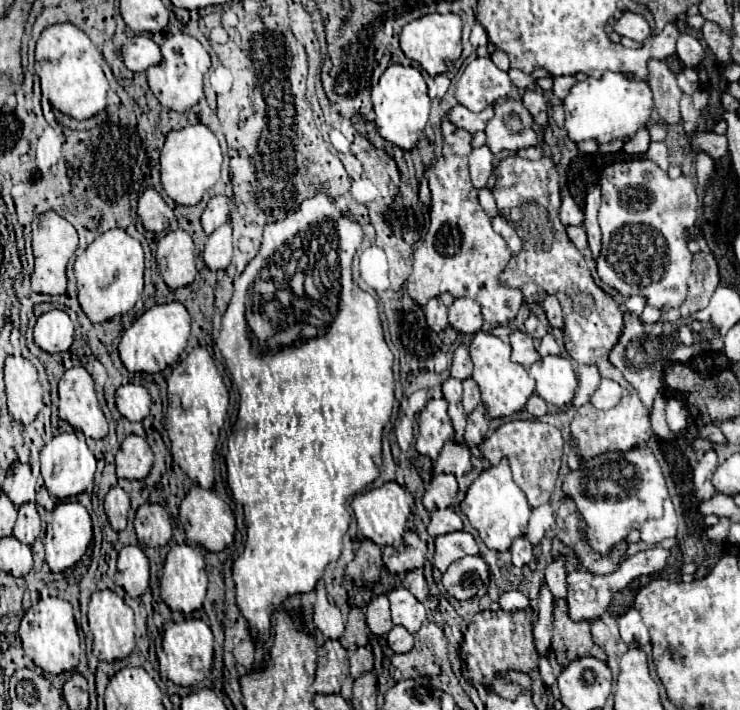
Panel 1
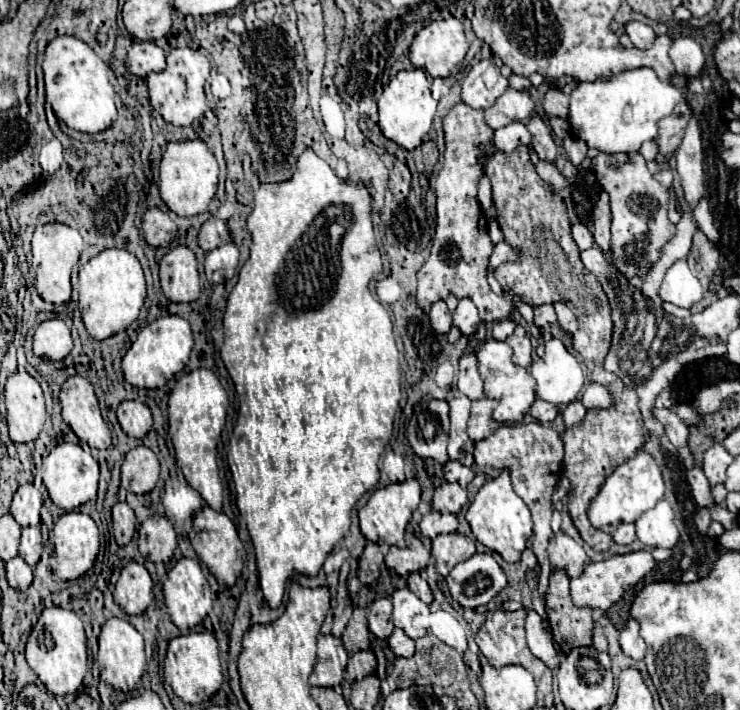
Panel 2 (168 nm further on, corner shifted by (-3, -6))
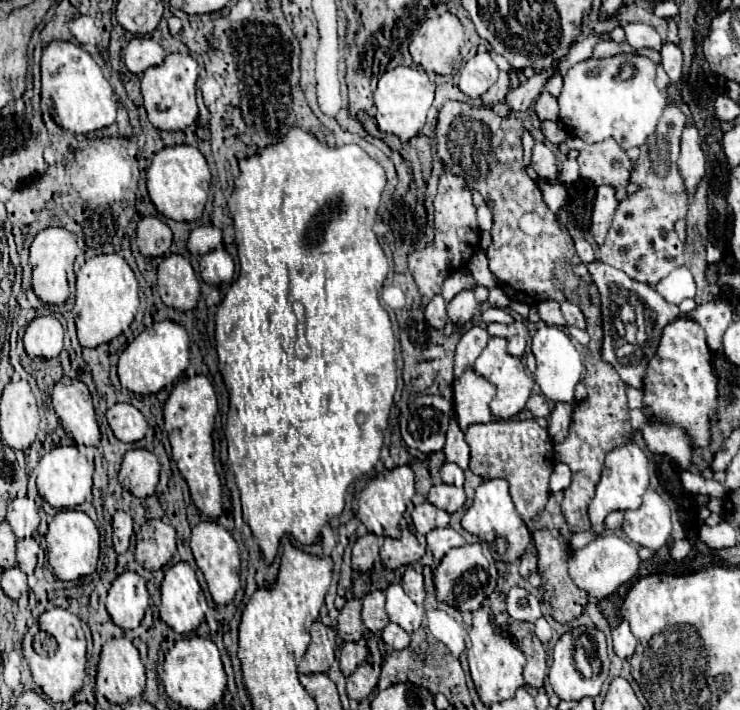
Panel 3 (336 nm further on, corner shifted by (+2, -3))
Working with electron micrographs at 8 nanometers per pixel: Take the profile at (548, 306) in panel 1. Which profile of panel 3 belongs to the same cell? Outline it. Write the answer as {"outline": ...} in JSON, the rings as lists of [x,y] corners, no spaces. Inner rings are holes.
{"outline":[[[563,301],[561,303],[561,311],[563,311],[563,315],[565,315],[565,319],[567,319],[569,325],[585,329],[585,317],[583,317],[583,313],[581,313],[581,309],[577,305],[573,305],[569,301]]]}

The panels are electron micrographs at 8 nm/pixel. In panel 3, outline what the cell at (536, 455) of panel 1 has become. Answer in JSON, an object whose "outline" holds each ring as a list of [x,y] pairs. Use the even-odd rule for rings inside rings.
{"outline":[[[516,418],[496,421],[489,423],[473,423],[469,425],[469,429],[465,431],[465,441],[471,447],[471,471],[483,479],[505,479],[509,481],[509,493],[511,499],[517,507],[517,513],[527,521],[533,519],[547,503],[549,497],[549,475],[555,463],[555,455],[553,455],[553,443],[551,437],[547,433],[547,429],[543,429],[536,419],[517,420]]]}

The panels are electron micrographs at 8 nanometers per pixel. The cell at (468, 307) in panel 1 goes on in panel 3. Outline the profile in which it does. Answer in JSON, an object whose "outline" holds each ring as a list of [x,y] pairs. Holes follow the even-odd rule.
{"outline":[[[463,289],[447,303],[447,315],[451,317],[451,321],[455,325],[465,325],[465,323],[471,321],[473,313],[475,313],[475,307],[477,307],[477,301],[473,297],[473,291]]]}

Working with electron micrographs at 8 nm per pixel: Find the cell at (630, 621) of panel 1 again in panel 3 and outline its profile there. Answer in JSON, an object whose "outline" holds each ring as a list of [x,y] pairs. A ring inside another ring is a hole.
{"outline":[[[623,621],[619,627],[615,627],[611,631],[611,637],[613,637],[613,647],[615,647],[615,655],[621,657],[621,659],[629,659],[635,651],[635,645],[637,645],[637,639],[633,637],[631,629],[629,629],[629,623]]]}

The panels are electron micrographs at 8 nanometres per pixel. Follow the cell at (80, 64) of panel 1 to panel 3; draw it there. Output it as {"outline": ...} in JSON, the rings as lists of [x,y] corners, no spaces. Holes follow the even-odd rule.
{"outline":[[[53,41],[41,57],[41,99],[47,103],[53,121],[71,133],[91,133],[115,123],[117,101],[113,87],[103,77],[99,65],[79,45]]]}

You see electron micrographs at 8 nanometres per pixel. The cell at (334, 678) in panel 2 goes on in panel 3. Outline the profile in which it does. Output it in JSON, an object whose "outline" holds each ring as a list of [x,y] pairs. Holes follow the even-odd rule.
{"outline":[[[315,621],[311,629],[311,645],[297,667],[299,673],[327,673],[335,661],[335,647],[335,629]]]}

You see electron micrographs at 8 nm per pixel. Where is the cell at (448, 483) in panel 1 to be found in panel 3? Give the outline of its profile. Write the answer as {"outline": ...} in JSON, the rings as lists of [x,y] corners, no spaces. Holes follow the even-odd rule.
{"outline":[[[435,483],[429,491],[429,503],[433,503],[435,507],[439,507],[451,515],[465,505],[465,491],[455,485]]]}

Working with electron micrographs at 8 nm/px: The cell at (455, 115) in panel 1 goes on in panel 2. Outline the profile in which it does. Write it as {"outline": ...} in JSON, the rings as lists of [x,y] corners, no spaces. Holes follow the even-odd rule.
{"outline":[[[510,88],[494,102],[494,106],[490,106],[484,112],[486,112],[486,124],[490,124],[490,128],[496,130],[508,126],[510,122],[530,118],[534,112],[534,102],[528,92],[518,92]]]}

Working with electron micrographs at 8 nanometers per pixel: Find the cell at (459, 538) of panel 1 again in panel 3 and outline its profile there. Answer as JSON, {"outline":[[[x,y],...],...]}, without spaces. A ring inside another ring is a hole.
{"outline":[[[437,527],[427,535],[427,547],[431,549],[435,561],[441,561],[449,549],[461,545],[465,545],[465,539],[453,527]]]}

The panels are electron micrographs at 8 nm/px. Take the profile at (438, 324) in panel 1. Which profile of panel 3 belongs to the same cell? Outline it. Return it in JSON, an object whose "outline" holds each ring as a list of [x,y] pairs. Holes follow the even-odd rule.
{"outline":[[[435,295],[429,305],[425,307],[425,319],[429,321],[429,325],[433,325],[435,329],[443,329],[447,323],[447,313],[445,313],[445,301],[441,295]]]}

